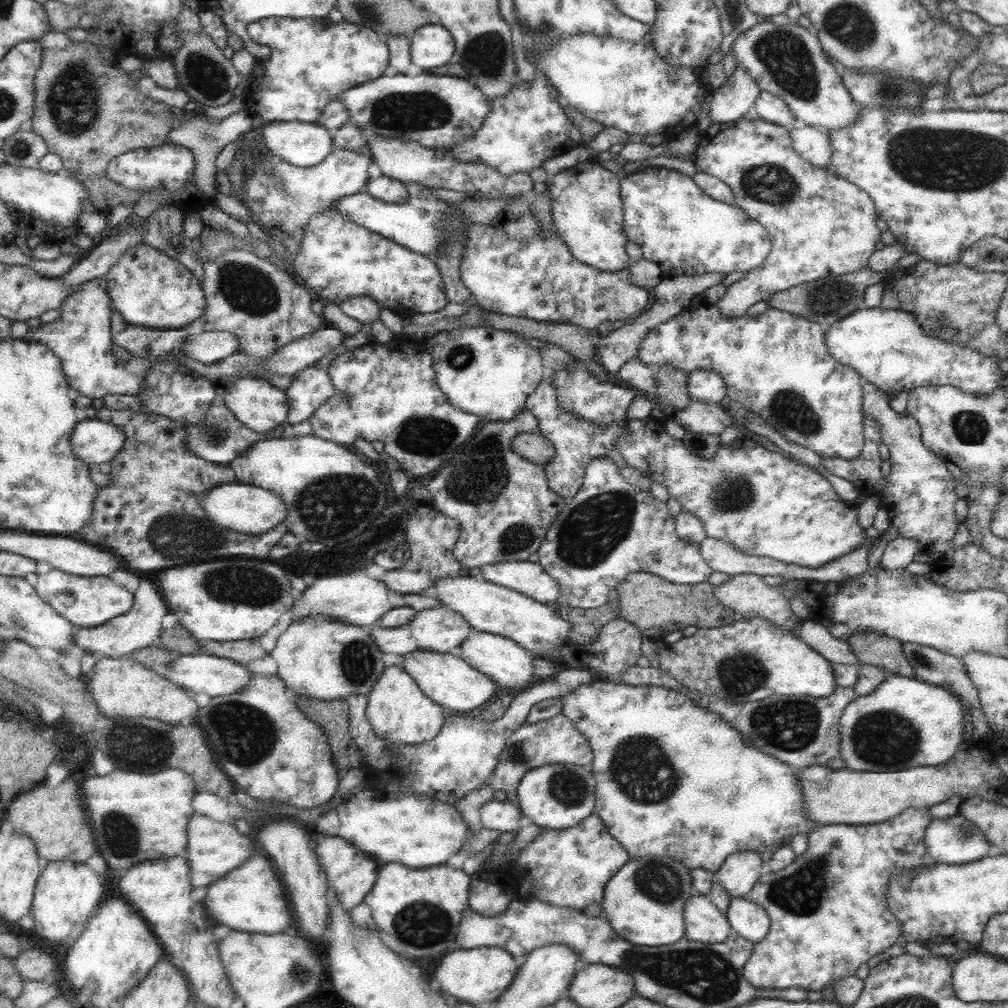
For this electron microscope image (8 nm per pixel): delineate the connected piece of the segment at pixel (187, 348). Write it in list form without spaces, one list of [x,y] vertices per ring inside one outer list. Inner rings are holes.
[[[199,332],[189,334],[187,342],[179,346],[179,352],[187,354],[201,364],[215,364],[239,350],[239,340],[229,332]]]

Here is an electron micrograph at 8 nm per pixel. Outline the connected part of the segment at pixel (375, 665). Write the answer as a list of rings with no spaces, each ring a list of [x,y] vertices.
[[[307,616],[293,620],[277,638],[269,656],[277,664],[277,678],[295,696],[317,702],[345,700],[351,694],[369,694],[385,666],[369,630],[337,622],[331,616]]]

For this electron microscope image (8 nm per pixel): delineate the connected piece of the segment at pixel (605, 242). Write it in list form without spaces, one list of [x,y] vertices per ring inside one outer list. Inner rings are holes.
[[[587,160],[567,170],[549,176],[549,196],[551,196],[551,222],[559,238],[567,244],[569,254],[605,274],[621,272],[631,266],[625,254],[625,234],[623,234],[623,202],[619,194],[619,176],[601,168],[599,162]]]

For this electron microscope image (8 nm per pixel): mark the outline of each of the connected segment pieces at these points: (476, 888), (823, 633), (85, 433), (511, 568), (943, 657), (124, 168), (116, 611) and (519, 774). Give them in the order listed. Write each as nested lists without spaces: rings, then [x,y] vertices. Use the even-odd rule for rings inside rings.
[[[483,880],[469,884],[469,910],[479,912],[483,916],[497,916],[507,910],[511,900],[505,896],[505,892],[495,886],[487,884]]]
[[[803,620],[797,628],[797,638],[807,644],[809,648],[813,648],[817,654],[821,654],[825,660],[829,660],[831,664],[857,664],[855,654],[851,652],[849,644],[845,640],[837,640],[829,634],[827,626],[815,624],[811,620]]]
[[[97,418],[77,422],[69,436],[69,446],[73,454],[87,466],[111,462],[123,444],[123,432],[117,426],[101,422]]]
[[[503,562],[485,564],[481,568],[481,580],[499,584],[513,592],[519,592],[531,600],[553,606],[559,598],[559,584],[537,562]]]
[[[903,642],[903,656],[907,658],[909,666],[913,668],[913,672],[917,674],[917,680],[925,682],[925,684],[931,684],[931,686],[937,686],[937,684],[949,684],[961,700],[965,700],[969,706],[971,706],[971,712],[973,712],[973,736],[975,738],[981,738],[989,732],[989,726],[987,726],[987,720],[985,716],[979,712],[979,698],[977,698],[977,690],[975,686],[971,684],[967,672],[965,672],[965,666],[959,658],[955,656],[949,656],[949,654],[943,654],[939,650],[933,650],[933,648],[927,648],[927,646],[919,646],[919,644],[911,644],[911,642]]]
[[[165,144],[149,150],[133,150],[133,152],[123,152],[121,156],[113,158],[107,168],[105,176],[109,182],[115,182],[121,188],[127,188],[129,192],[141,192],[143,196],[151,194],[153,190],[165,190],[169,194],[169,208],[181,210],[185,216],[189,212],[199,212],[201,206],[213,204],[211,198],[205,198],[197,184],[195,184],[195,158],[191,150],[175,146],[175,144]]]
[[[49,570],[43,576],[37,576],[33,584],[37,596],[47,602],[55,612],[73,624],[73,628],[97,628],[111,618],[117,618],[133,606],[133,594],[123,586],[115,586],[107,576],[71,576],[67,572]]]
[[[561,712],[555,714],[549,720],[539,720],[535,724],[529,724],[527,720],[507,736],[505,746],[497,758],[495,768],[491,770],[487,778],[487,786],[491,790],[503,790],[507,802],[515,802],[515,792],[519,786],[519,780],[543,766],[553,766],[553,764],[573,764],[573,766],[591,766],[593,764],[593,754],[587,744],[587,740],[577,732],[573,722],[563,716]]]

